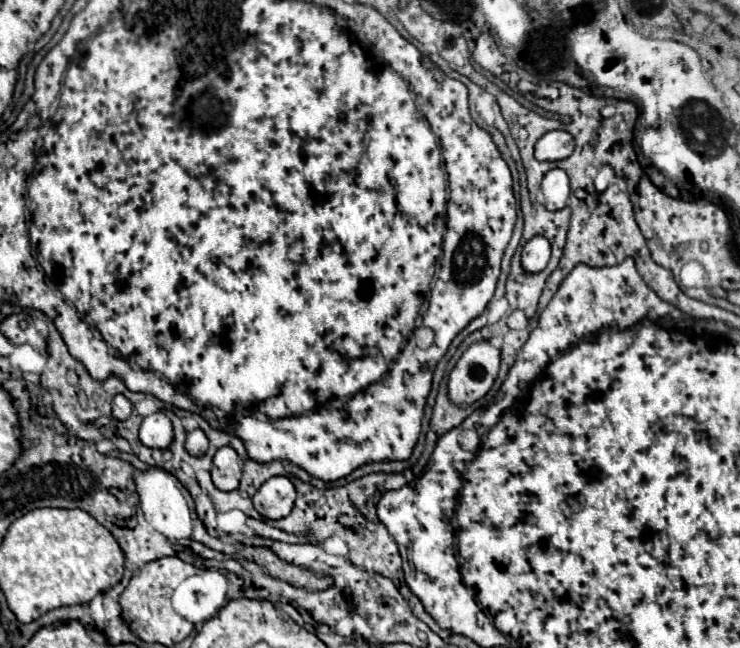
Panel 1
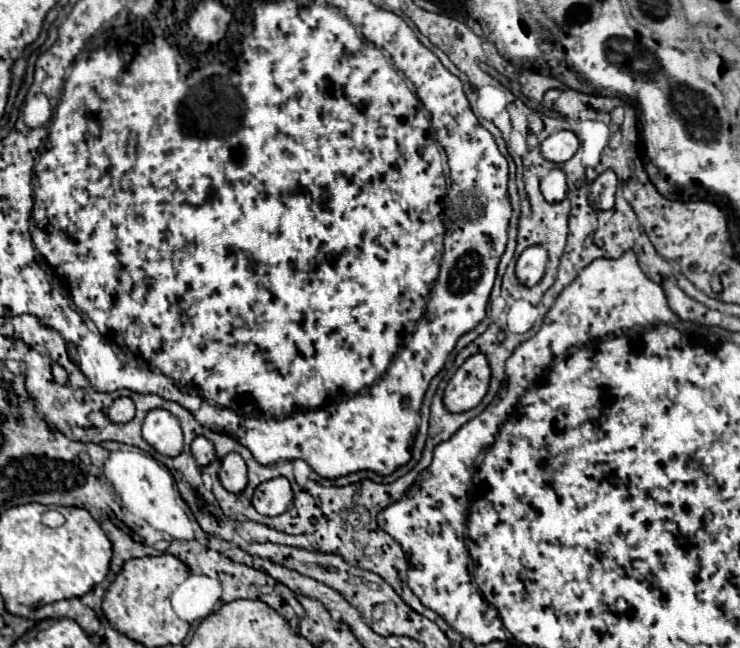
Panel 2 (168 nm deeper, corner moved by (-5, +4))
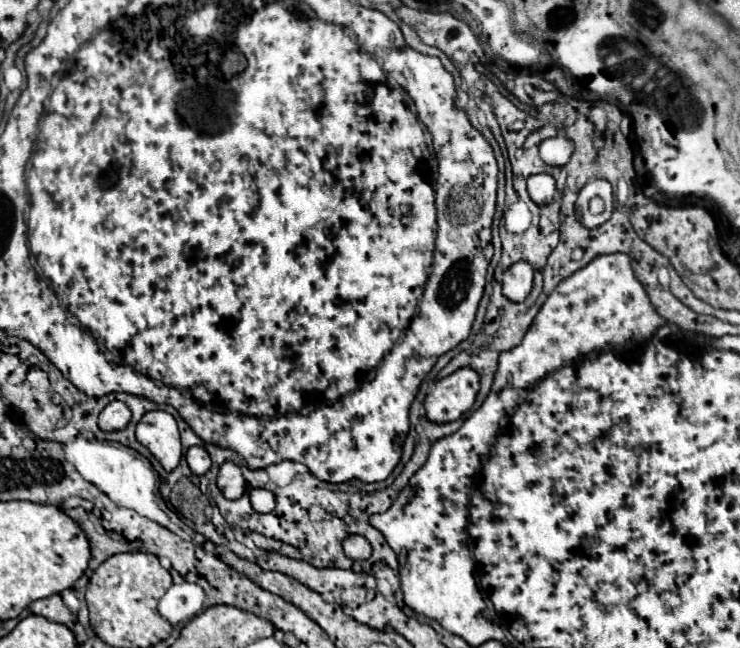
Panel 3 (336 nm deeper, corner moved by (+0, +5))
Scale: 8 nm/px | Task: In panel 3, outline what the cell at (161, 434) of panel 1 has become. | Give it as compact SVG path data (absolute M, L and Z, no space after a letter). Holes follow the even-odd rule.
M149 411L137 423L137 441L145 445L151 455L163 465L165 471L173 471L181 461L179 429L167 411Z

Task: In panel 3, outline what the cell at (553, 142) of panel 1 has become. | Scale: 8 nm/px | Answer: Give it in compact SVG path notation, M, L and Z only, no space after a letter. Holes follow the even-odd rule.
M561 133L557 137L541 141L541 145L539 145L539 155L547 165L561 167L569 161L571 153L573 153L573 143Z

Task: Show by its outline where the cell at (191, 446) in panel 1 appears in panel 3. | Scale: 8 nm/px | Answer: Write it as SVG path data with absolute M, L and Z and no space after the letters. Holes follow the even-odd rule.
M191 447L185 455L191 471L195 475L205 475L211 467L211 459L209 459L209 453L203 449L203 447Z

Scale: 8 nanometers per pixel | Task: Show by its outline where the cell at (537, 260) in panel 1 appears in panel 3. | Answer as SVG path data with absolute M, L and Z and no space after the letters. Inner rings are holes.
M519 261L515 265L511 265L505 273L503 273L503 295L513 301L513 303L521 303L525 301L525 297L529 295L533 285L533 267L525 261Z

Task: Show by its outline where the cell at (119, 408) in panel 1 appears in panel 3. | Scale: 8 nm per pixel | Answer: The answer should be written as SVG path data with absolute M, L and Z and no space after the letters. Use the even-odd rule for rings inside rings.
M111 401L101 413L99 413L99 429L103 431L121 431L131 421L131 411L121 401Z

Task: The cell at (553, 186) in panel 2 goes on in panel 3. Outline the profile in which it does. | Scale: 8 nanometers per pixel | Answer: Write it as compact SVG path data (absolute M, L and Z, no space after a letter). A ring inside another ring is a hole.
M545 173L531 175L527 179L527 193L537 205L547 205L553 201L555 195L555 179Z

